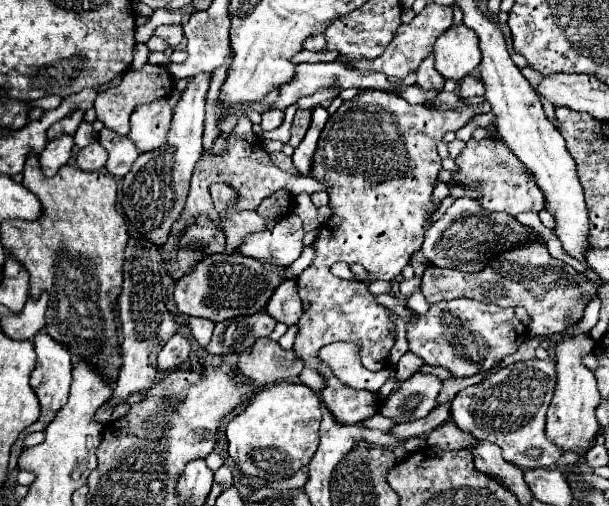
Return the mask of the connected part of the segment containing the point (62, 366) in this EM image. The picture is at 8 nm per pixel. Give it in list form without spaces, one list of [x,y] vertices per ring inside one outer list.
[[[36,334],[34,350],[36,350],[36,368],[30,376],[30,386],[40,400],[40,418],[32,426],[28,426],[20,438],[26,438],[28,434],[32,434],[36,430],[44,430],[54,420],[56,412],[68,400],[68,390],[70,390],[70,382],[72,382],[72,356],[66,346],[54,342],[48,334]]]

